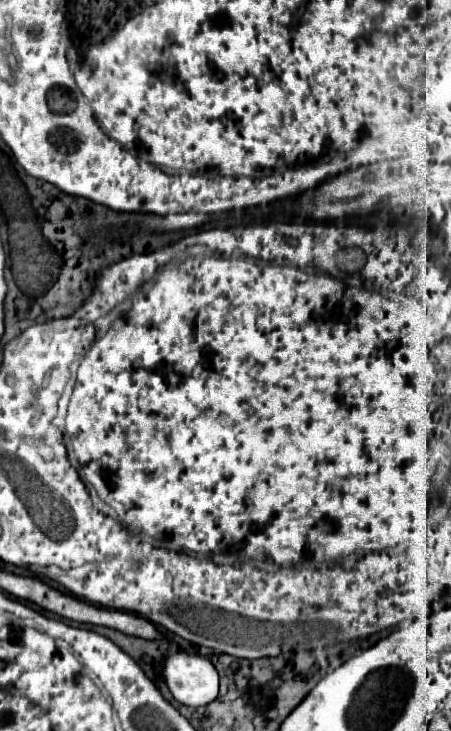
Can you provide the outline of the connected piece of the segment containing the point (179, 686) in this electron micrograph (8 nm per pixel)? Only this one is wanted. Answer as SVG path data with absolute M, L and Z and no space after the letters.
M188 652L170 654L164 664L164 680L180 704L200 708L218 698L218 672L204 656Z

